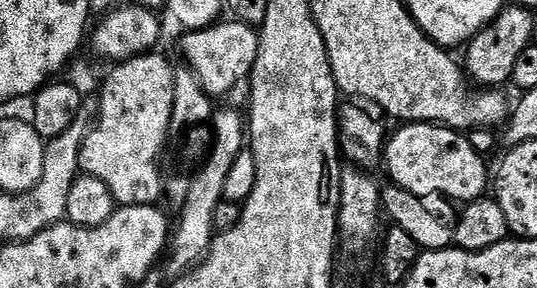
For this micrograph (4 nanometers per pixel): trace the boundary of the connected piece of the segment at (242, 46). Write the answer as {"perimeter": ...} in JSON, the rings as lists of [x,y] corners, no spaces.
{"perimeter":[[[218,21],[211,27],[200,28],[182,36],[185,66],[198,78],[199,85],[211,97],[226,95],[233,87],[247,82],[258,52],[258,31],[237,21]]]}

